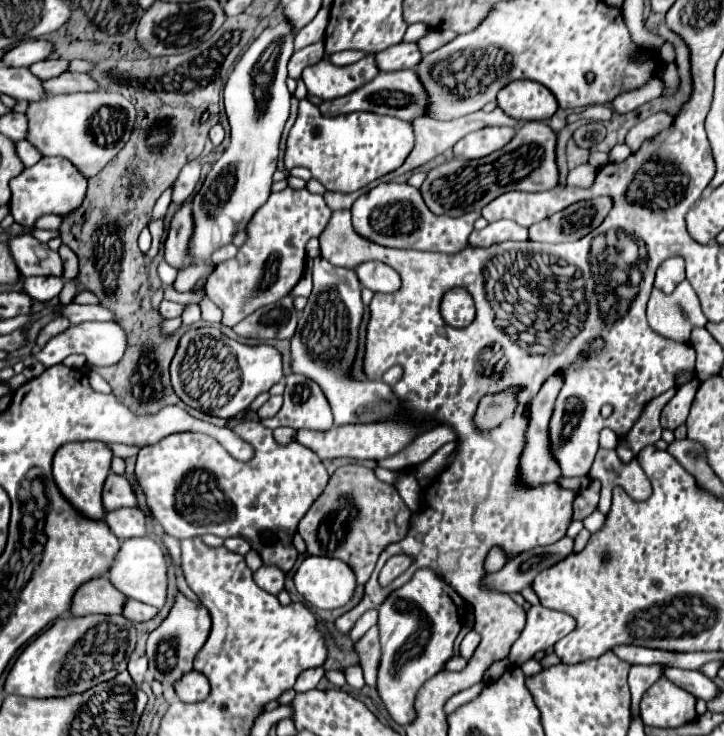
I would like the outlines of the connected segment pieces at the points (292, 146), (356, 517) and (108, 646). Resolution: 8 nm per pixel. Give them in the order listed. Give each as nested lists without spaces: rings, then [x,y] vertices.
[[[302,99],[298,105],[296,123],[286,141],[284,165],[286,169],[310,169],[314,179],[318,179],[328,191],[352,193],[398,169],[410,155],[412,147],[414,131],[406,121],[368,111],[324,117],[316,105],[312,105],[308,99]]]
[[[344,465],[334,471],[322,495],[312,503],[298,525],[310,555],[342,559],[352,567],[360,585],[364,585],[376,565],[380,551],[394,541],[404,539],[408,531],[410,509],[398,491],[380,481],[374,469],[362,465]]]
[[[86,615],[56,619],[50,629],[40,633],[16,659],[10,669],[4,691],[22,697],[66,697],[72,693],[84,693],[92,685],[108,681],[126,669],[126,663],[136,645],[136,629],[124,615]]]

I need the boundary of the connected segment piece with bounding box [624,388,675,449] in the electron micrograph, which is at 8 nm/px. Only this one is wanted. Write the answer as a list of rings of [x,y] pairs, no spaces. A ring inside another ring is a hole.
[[[669,389],[666,393],[654,397],[652,401],[648,401],[642,409],[642,415],[638,417],[638,421],[632,425],[632,431],[628,431],[624,435],[624,441],[628,441],[630,449],[642,449],[648,443],[656,443],[661,439],[662,426],[660,424],[660,415],[662,407],[672,399],[675,395],[675,389]]]

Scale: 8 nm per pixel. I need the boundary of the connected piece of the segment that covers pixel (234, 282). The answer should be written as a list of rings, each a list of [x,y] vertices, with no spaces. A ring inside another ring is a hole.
[[[286,187],[280,193],[272,193],[270,199],[256,211],[248,225],[248,241],[240,247],[234,259],[216,265],[214,273],[206,281],[206,293],[214,301],[224,317],[222,323],[234,327],[238,321],[254,313],[256,309],[276,303],[298,283],[304,273],[306,241],[318,237],[330,219],[330,209],[322,195],[312,195],[308,189]]]

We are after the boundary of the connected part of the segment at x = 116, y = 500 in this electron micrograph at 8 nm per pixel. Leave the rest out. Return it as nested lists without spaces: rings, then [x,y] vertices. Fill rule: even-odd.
[[[110,473],[106,483],[104,483],[102,497],[104,497],[104,509],[106,511],[122,509],[122,507],[138,507],[138,499],[134,495],[134,489],[124,475]]]

